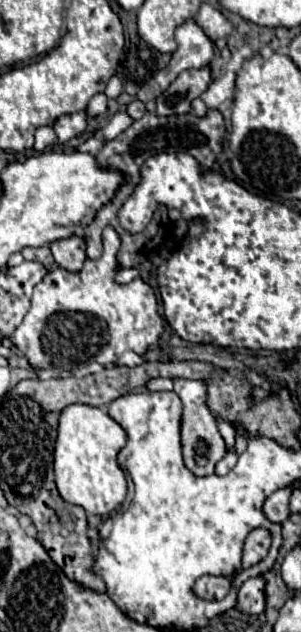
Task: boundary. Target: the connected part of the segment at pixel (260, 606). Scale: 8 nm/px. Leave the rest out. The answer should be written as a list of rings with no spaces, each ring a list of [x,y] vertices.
[[[260,576],[250,578],[242,584],[236,598],[236,610],[242,614],[262,614],[266,606],[264,600],[264,580]]]

